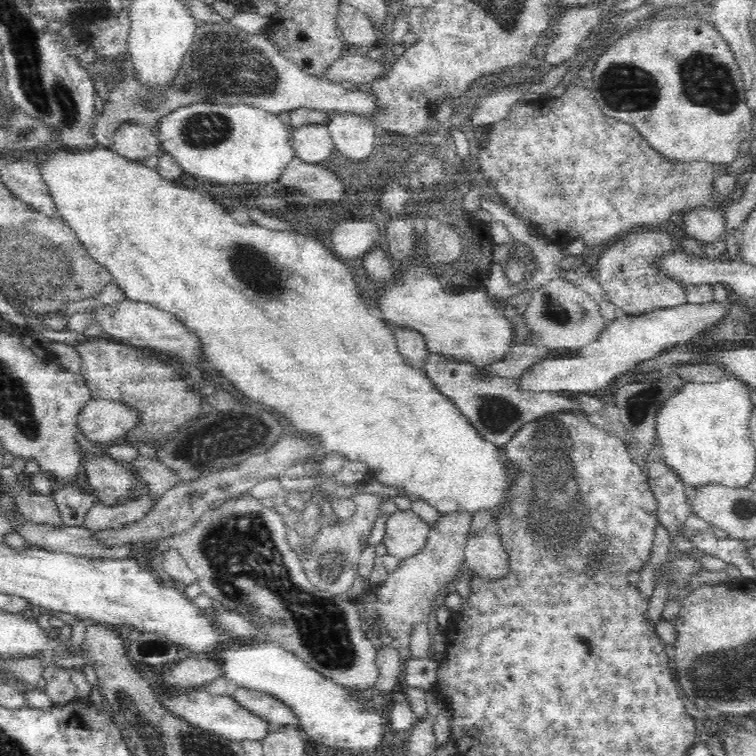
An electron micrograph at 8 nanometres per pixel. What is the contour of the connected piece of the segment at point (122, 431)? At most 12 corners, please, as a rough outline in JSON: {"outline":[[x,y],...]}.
{"outline":[[89,397],[78,430],[108,444],[143,426],[138,408]]}

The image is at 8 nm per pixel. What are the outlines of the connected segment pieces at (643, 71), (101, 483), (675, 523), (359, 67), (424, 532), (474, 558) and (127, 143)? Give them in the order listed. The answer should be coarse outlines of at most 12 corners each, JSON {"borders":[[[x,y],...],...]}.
{"borders":[[[696,17],[597,58],[602,113],[672,161],[730,164],[752,132],[728,41]],[[80,452],[99,502],[137,486],[134,474],[112,457]],[[646,457],[659,522],[680,536],[692,513],[684,483],[663,460]],[[362,50],[335,60],[322,75],[332,83],[372,84],[386,72]],[[412,509],[385,520],[387,554],[424,548],[431,525]],[[492,525],[468,530],[463,564],[504,576],[504,547]],[[124,123],[110,148],[141,162],[162,152],[150,128]]]}

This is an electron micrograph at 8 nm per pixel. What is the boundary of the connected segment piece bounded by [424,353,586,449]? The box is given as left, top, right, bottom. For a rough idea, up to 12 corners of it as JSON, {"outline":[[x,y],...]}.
{"outline":[[429,353],[424,372],[499,449],[528,423],[586,415],[564,393],[516,389]]}

